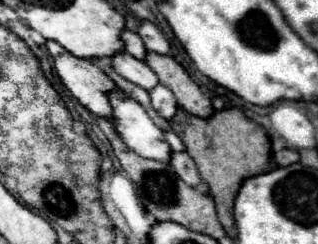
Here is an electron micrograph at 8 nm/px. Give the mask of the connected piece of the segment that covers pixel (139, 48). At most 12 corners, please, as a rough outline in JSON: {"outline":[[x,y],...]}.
{"outline":[[123,31],[125,51],[145,61],[143,39],[133,31]]}

